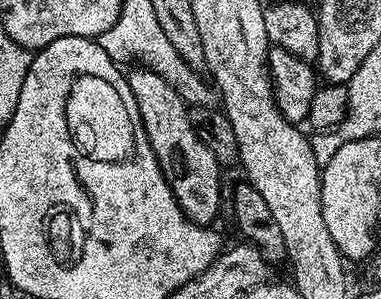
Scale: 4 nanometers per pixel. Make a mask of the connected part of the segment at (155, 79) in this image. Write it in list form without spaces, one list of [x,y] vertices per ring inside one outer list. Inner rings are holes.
[[[138,67],[137,71],[127,72],[128,84],[130,93],[134,93],[134,101],[138,101],[138,113],[158,165],[187,219],[201,225],[215,224],[216,214],[220,211],[222,164],[198,137],[195,127],[190,125],[189,106],[183,97],[151,67]]]

